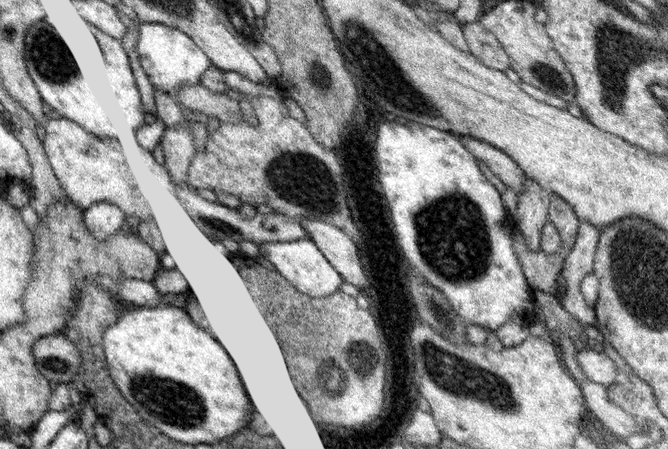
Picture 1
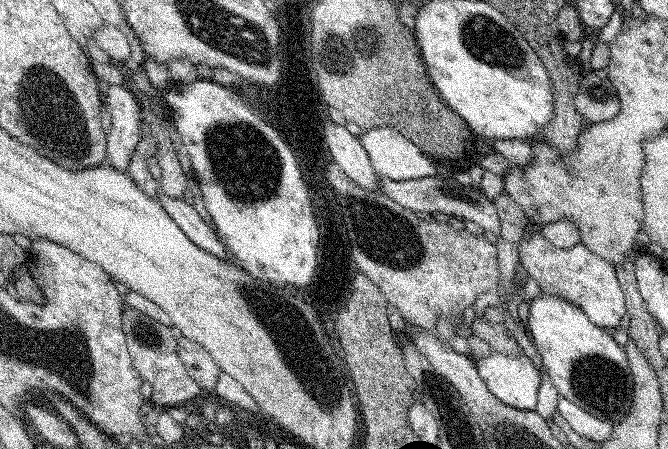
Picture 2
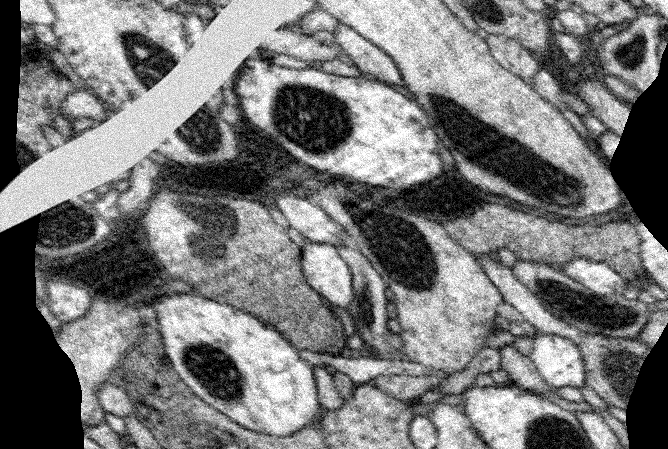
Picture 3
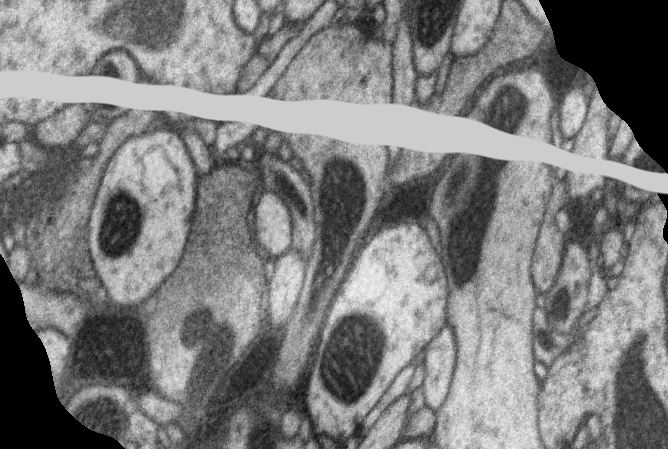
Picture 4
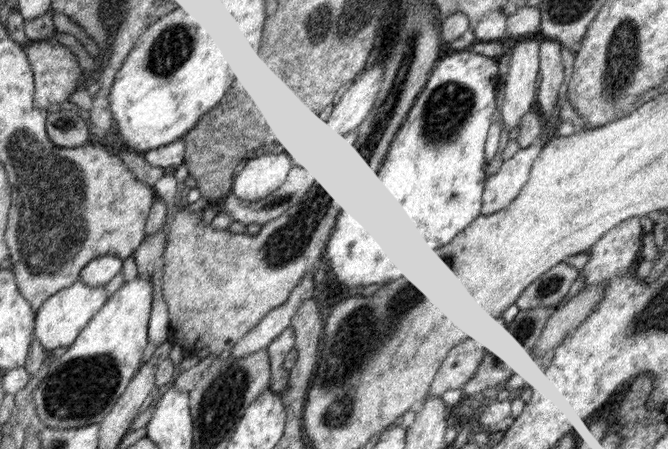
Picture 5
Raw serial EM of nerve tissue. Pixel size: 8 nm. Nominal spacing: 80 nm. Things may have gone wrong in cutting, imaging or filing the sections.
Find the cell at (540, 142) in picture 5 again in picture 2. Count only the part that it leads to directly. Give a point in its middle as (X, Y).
(192, 227)

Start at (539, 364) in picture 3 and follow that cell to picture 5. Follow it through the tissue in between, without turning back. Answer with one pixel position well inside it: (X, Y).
(171, 428)

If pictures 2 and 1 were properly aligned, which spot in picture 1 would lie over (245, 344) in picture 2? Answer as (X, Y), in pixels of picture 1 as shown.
(437, 68)

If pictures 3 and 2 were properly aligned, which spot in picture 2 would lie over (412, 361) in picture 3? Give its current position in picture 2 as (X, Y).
(486, 235)

